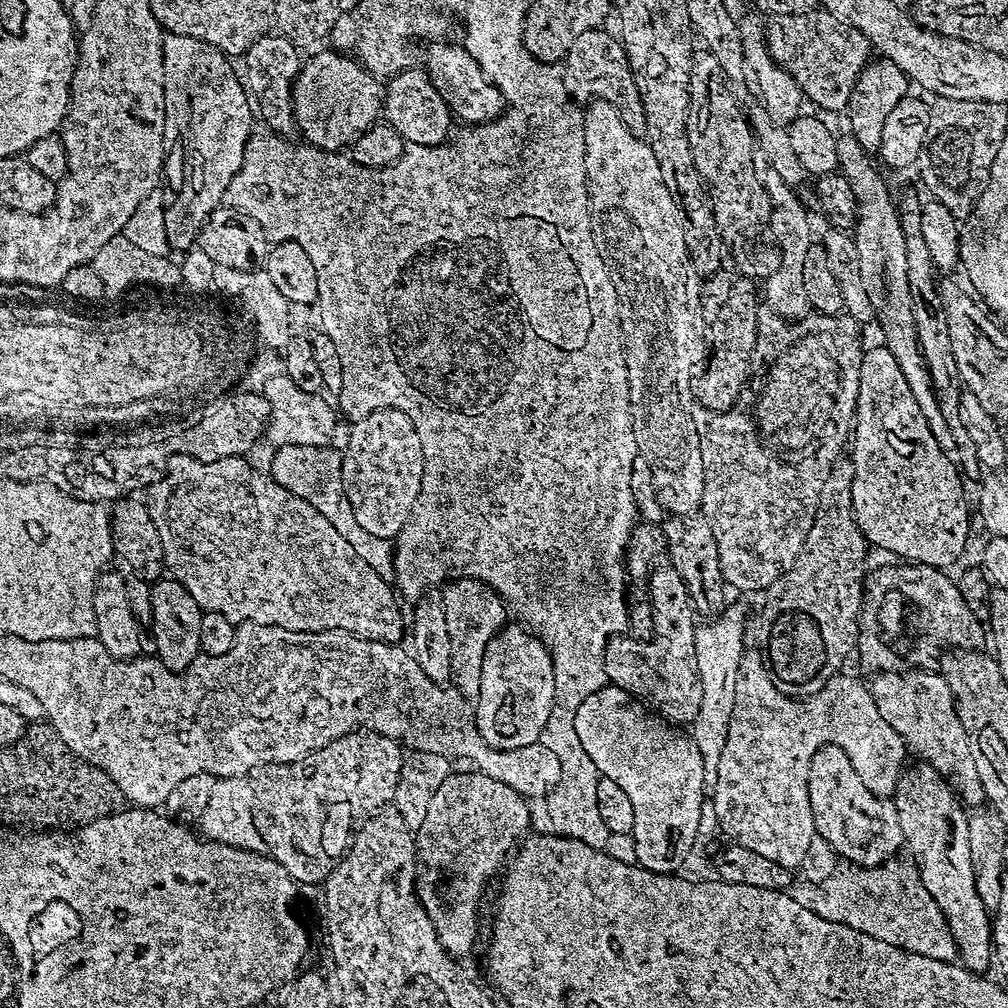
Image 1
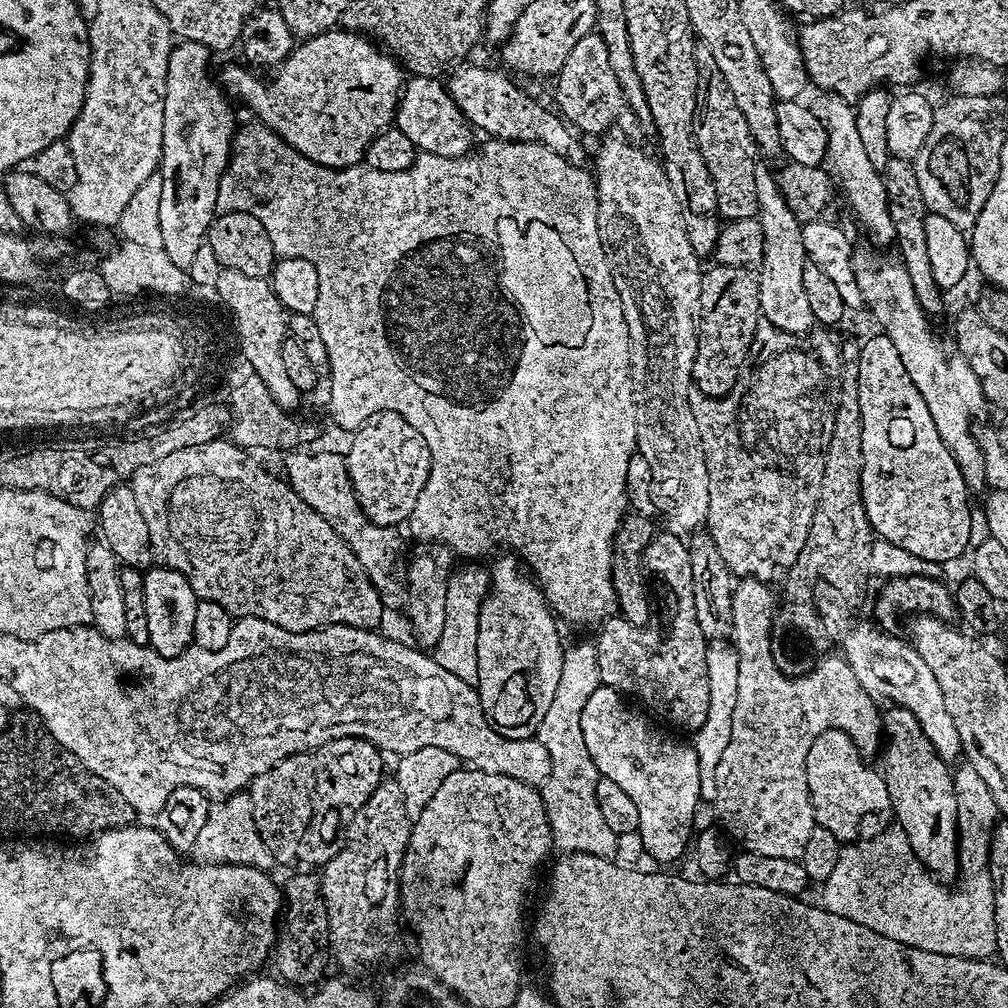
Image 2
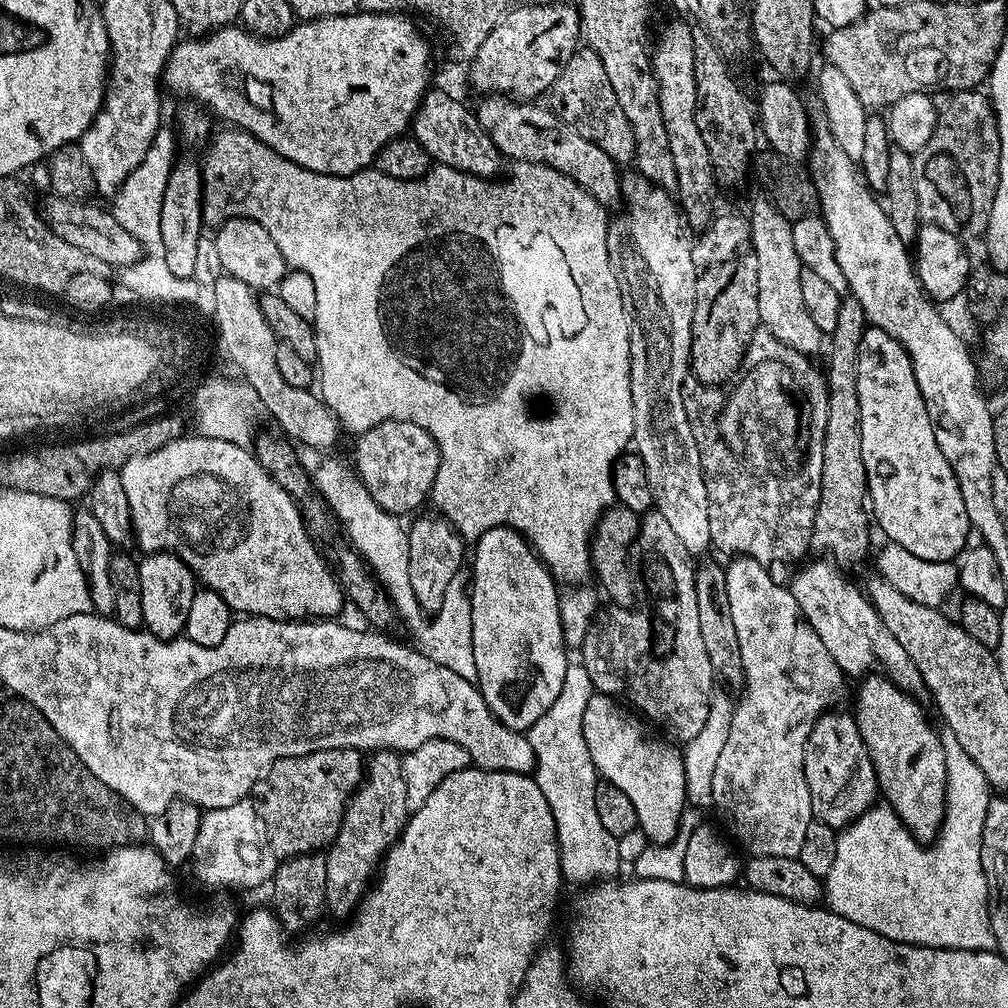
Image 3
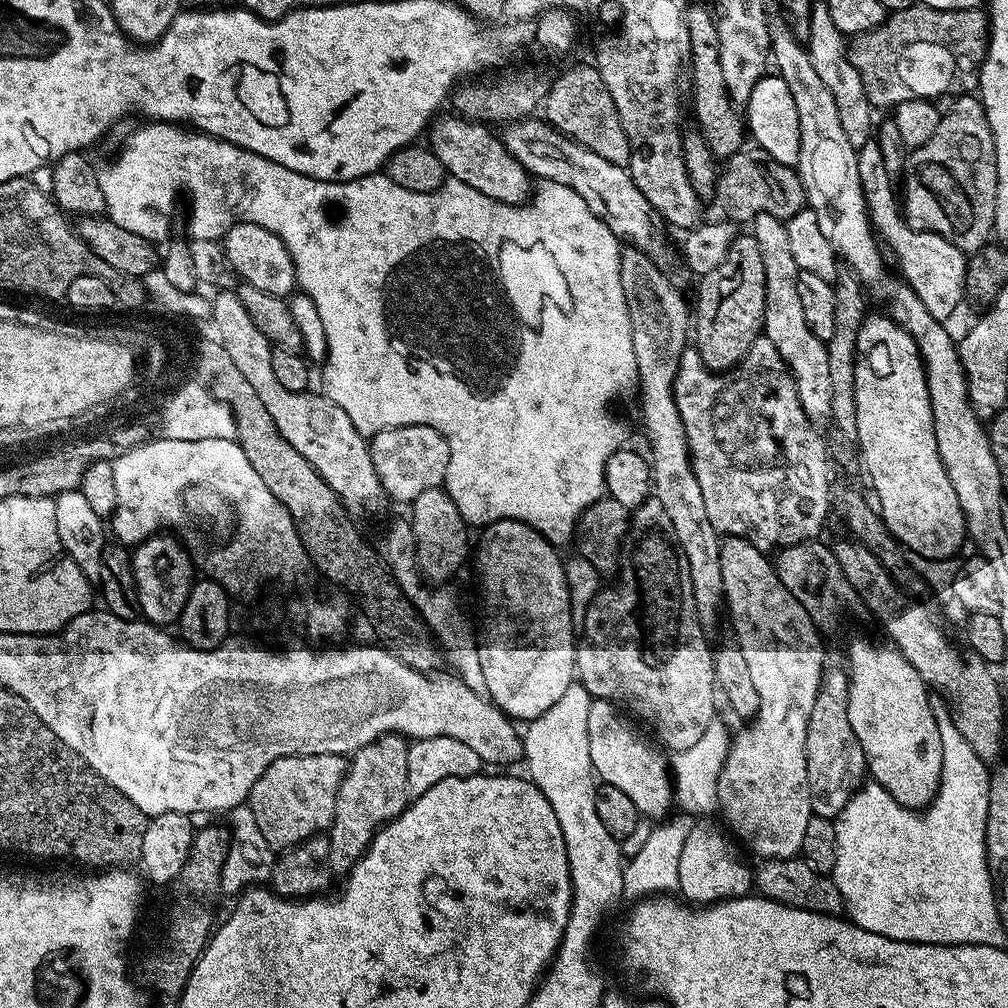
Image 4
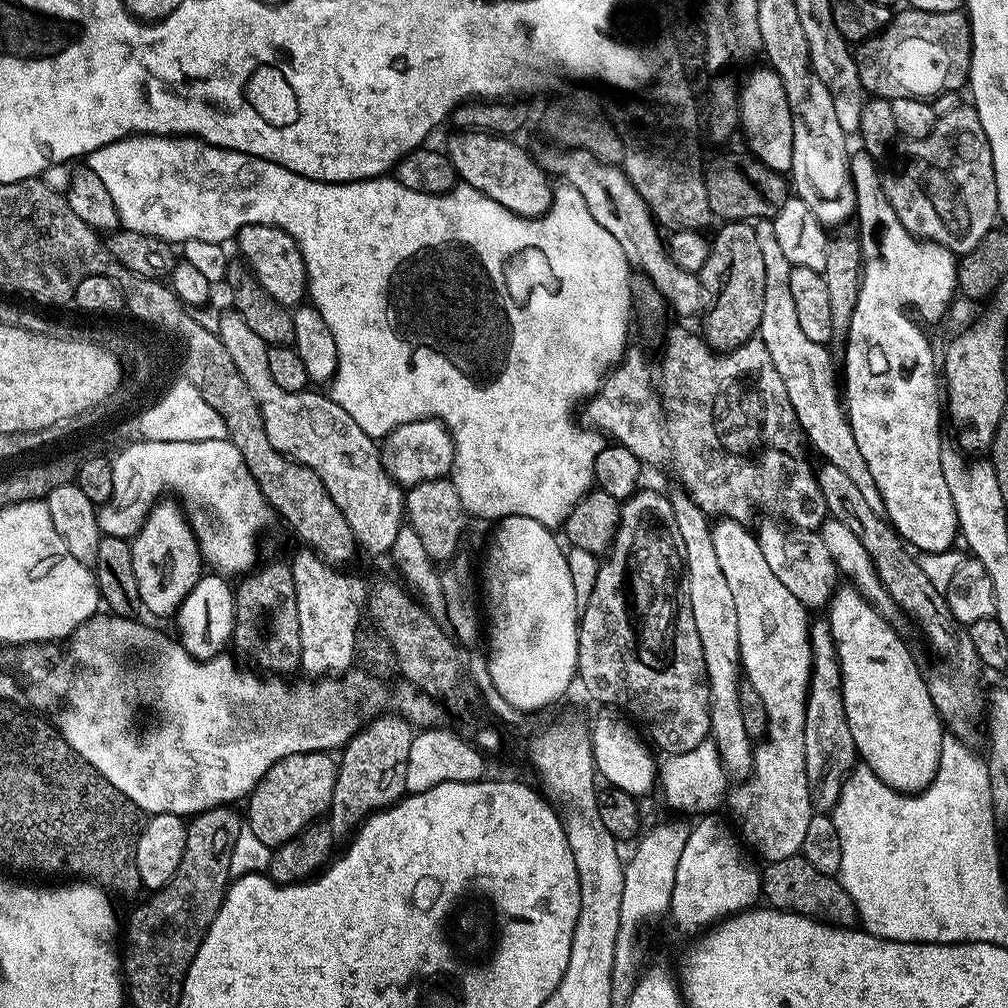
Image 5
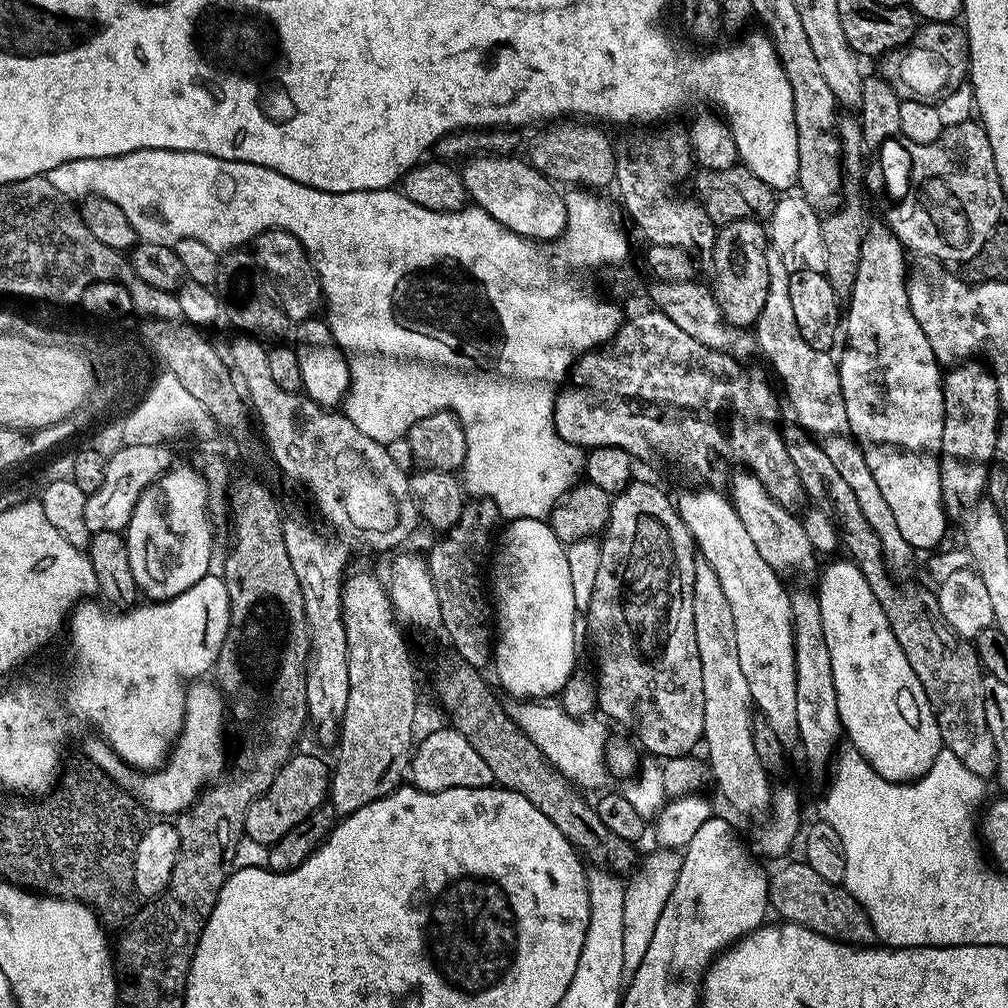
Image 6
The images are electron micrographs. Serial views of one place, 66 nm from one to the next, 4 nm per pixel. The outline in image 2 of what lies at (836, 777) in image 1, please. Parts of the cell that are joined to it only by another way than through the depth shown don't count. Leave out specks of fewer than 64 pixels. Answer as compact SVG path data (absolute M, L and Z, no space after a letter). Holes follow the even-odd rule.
M826 730L818 734L818 738L814 738L814 746L810 746L806 754L806 786L808 800L812 804L812 813L817 825L830 830L830 834L834 834L834 838L841 842L855 842L861 837L876 835L881 831L882 826L889 823L892 816L892 803L884 777L868 764L871 763L860 753L858 746L854 746L850 734L842 730Z

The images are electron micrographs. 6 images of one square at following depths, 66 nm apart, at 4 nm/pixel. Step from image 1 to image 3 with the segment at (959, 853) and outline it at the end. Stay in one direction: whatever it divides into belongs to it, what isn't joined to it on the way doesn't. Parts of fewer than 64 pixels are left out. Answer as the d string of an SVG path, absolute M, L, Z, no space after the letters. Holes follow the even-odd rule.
M872 674L863 681L856 700L856 725L876 771L879 791L898 818L921 842L935 841L944 821L946 798L946 758L939 731L932 729L915 695L909 694L883 674Z

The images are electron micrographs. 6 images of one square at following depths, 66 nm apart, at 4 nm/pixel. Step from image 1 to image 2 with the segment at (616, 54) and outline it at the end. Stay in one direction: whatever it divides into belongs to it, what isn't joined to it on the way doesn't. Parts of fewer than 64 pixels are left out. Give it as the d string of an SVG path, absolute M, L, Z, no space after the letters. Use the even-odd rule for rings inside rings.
M591 31L578 40L577 45L570 50L559 71L556 73L556 102L559 113L575 128L584 132L594 132L598 126L595 122L596 117L604 118L608 112L604 106L610 108L617 101L620 102L622 93L618 82L617 72L610 62L609 50L606 48L605 40L601 38L597 31Z

